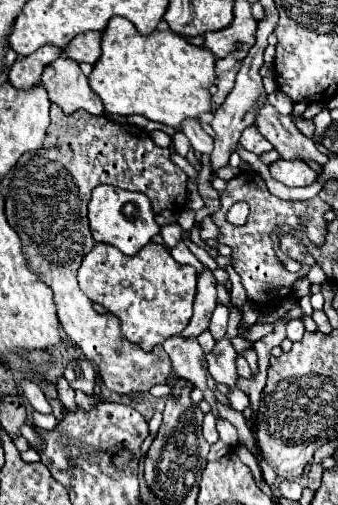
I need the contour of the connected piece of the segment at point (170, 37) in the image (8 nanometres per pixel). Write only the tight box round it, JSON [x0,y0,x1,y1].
[89,18,215,128]

